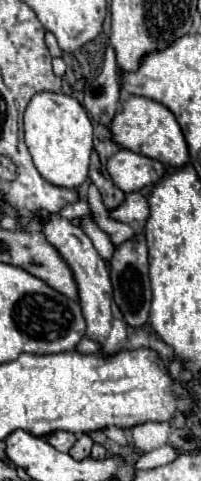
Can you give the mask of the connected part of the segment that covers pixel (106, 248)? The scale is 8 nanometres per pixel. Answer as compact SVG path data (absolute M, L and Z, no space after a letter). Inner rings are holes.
M85 220L85 224L81 224L81 228L83 228L83 232L91 238L91 242L93 242L93 246L95 246L95 250L99 252L99 256L101 256L105 262L109 262L109 260L113 258L113 252L115 252L115 244L111 242L109 234L103 232L93 220Z

